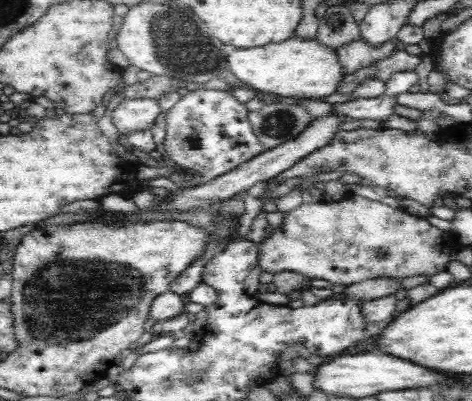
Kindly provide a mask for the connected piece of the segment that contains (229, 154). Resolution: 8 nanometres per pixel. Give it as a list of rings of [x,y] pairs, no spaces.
[[[189,91],[164,114],[166,137],[162,152],[169,157],[170,163],[192,170],[206,181],[225,175],[268,150],[263,146],[261,138],[253,132],[253,126],[249,122],[249,109],[231,91]]]

